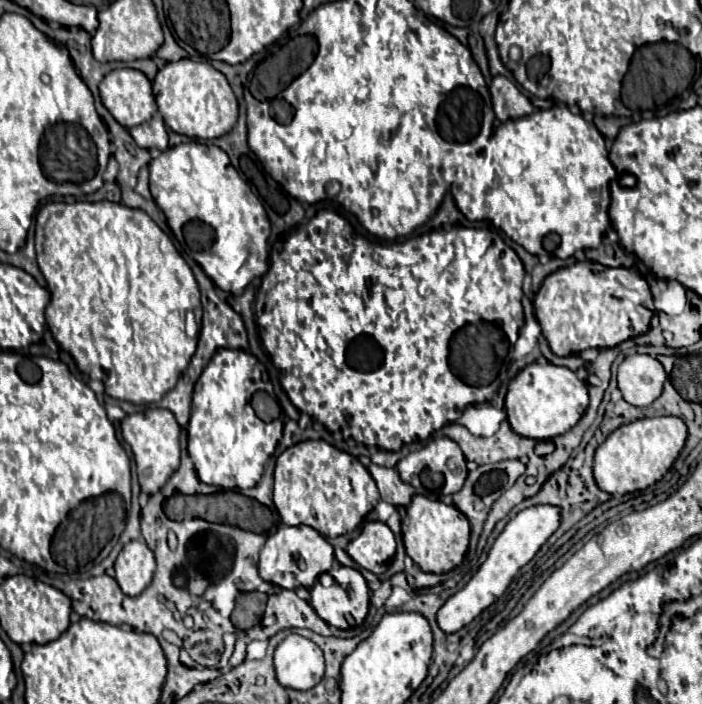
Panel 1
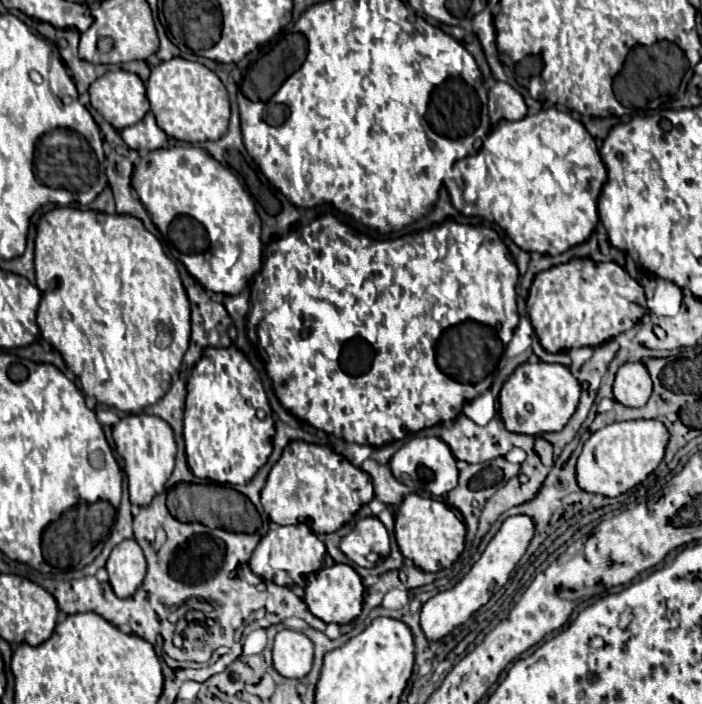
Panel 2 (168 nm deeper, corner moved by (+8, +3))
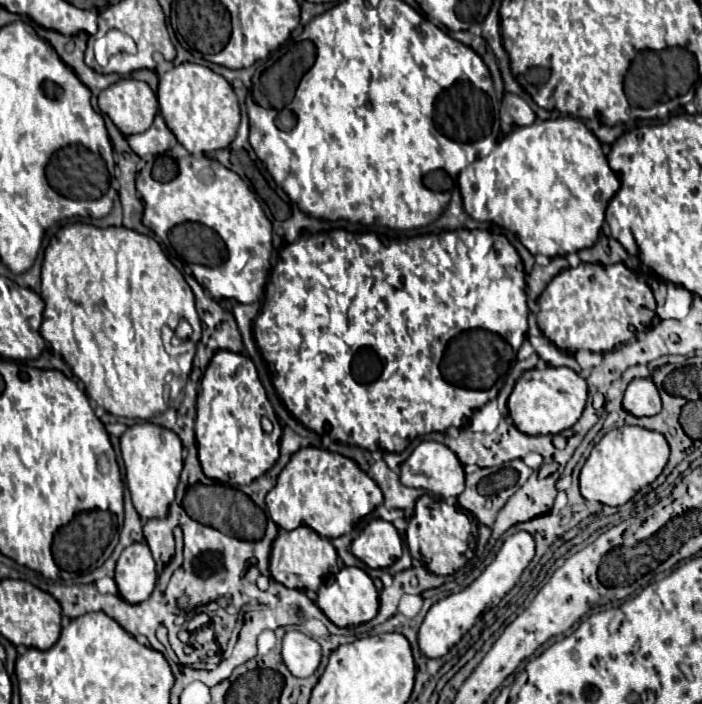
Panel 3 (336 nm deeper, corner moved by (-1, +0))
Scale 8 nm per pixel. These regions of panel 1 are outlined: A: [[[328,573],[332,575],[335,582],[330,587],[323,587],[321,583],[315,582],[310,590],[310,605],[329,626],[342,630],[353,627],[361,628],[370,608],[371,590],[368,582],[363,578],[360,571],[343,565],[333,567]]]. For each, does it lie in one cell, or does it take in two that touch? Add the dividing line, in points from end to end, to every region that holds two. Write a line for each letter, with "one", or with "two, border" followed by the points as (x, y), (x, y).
A: one

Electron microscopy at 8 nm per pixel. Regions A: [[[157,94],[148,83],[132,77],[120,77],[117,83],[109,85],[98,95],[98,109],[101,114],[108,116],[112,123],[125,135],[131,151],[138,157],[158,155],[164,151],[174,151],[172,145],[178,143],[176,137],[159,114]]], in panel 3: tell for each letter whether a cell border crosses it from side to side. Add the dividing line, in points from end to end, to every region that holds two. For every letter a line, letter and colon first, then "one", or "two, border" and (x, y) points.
A: two, border (158, 114), (151, 122), (151, 125), (145, 130), (130, 134), (127, 138)

